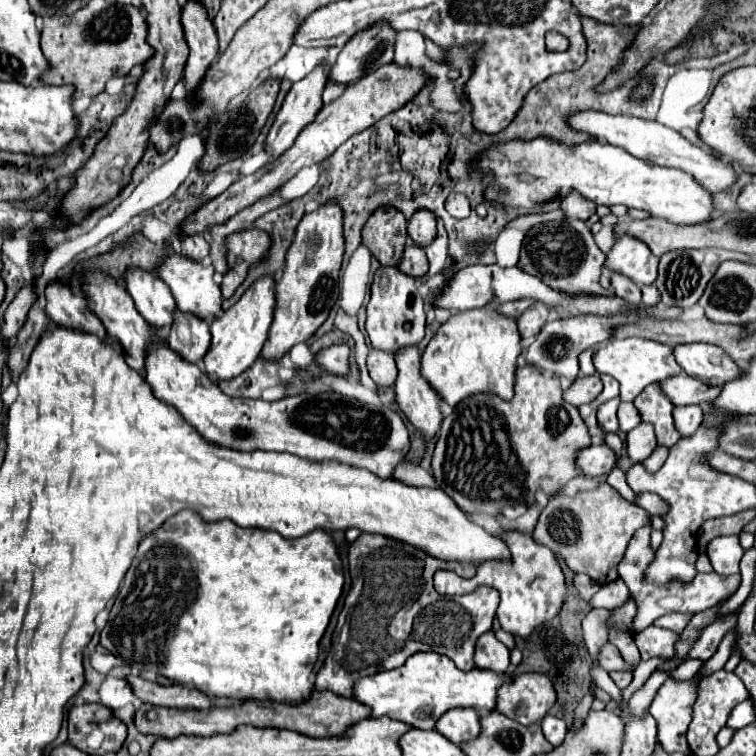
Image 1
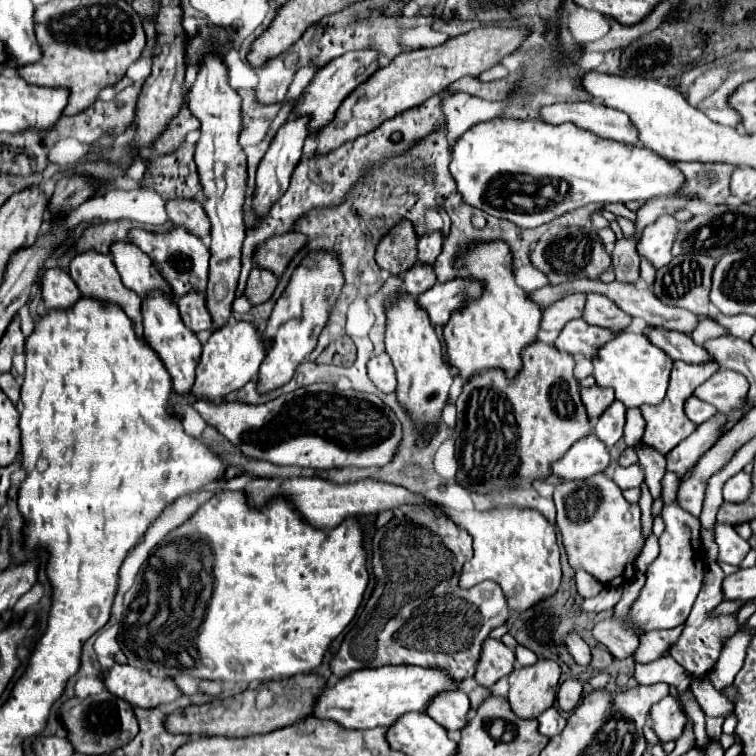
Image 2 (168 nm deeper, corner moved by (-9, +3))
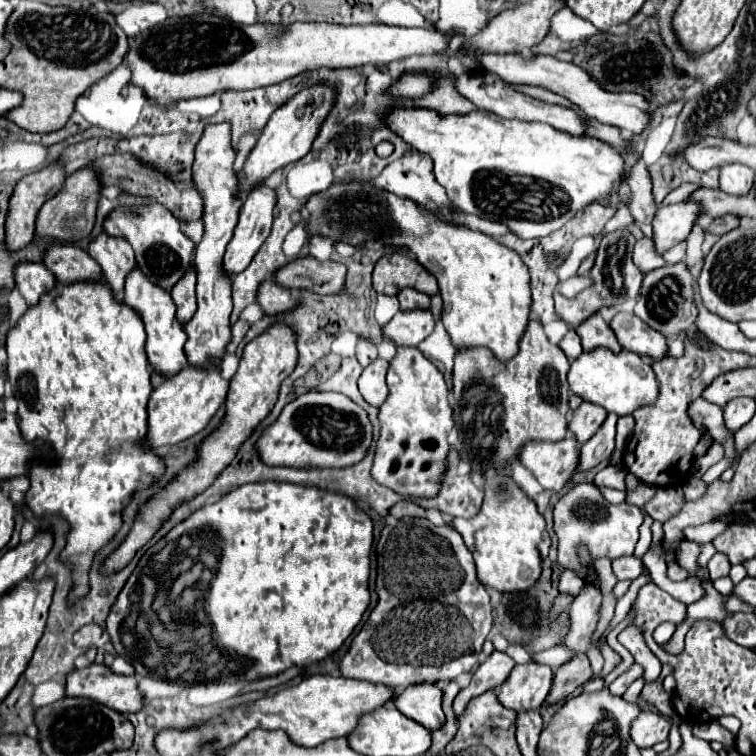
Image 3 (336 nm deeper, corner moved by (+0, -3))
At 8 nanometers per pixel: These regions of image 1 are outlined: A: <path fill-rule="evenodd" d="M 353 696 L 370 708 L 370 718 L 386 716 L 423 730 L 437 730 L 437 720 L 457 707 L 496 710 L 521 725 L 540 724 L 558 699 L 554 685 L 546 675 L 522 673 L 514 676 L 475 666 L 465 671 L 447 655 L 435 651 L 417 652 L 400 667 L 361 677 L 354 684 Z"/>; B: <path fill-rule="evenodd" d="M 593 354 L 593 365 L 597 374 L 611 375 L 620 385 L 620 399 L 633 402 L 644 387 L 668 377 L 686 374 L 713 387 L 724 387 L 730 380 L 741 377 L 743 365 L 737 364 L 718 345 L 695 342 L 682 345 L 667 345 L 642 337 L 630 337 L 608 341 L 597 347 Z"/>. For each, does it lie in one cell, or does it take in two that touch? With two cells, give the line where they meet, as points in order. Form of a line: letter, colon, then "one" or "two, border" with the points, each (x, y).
A: two, border (515, 676), (511, 682), (505, 683), (496, 692), (495, 709)
B: two, border (674, 346), (674, 359), (684, 373)

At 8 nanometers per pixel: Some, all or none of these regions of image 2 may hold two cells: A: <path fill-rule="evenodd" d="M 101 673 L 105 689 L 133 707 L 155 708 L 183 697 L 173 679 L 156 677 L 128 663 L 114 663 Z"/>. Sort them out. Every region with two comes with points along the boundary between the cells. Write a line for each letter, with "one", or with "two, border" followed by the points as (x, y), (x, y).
A: one

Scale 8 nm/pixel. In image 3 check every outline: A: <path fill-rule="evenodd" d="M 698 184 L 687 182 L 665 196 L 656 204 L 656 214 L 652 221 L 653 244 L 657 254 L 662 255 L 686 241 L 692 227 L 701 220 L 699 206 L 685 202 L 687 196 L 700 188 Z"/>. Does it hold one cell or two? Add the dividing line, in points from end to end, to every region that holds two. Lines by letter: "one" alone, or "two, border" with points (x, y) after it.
A: two, border (684, 201), (670, 203), (656, 209)

